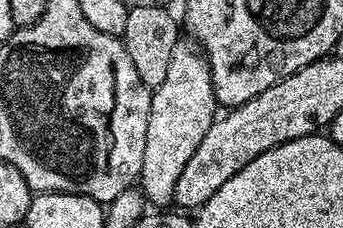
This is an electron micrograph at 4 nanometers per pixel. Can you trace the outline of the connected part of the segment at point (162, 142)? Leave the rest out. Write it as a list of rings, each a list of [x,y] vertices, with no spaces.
[[[187,41],[177,42],[166,80],[152,90],[150,116],[146,124],[146,152],[142,152],[138,186],[145,199],[151,205],[153,202],[156,208],[167,207],[164,205],[172,202],[178,175],[182,168],[186,168],[190,156],[194,156],[198,144],[202,144],[202,136],[210,132],[210,124],[218,114],[208,59],[194,49],[191,41]]]

